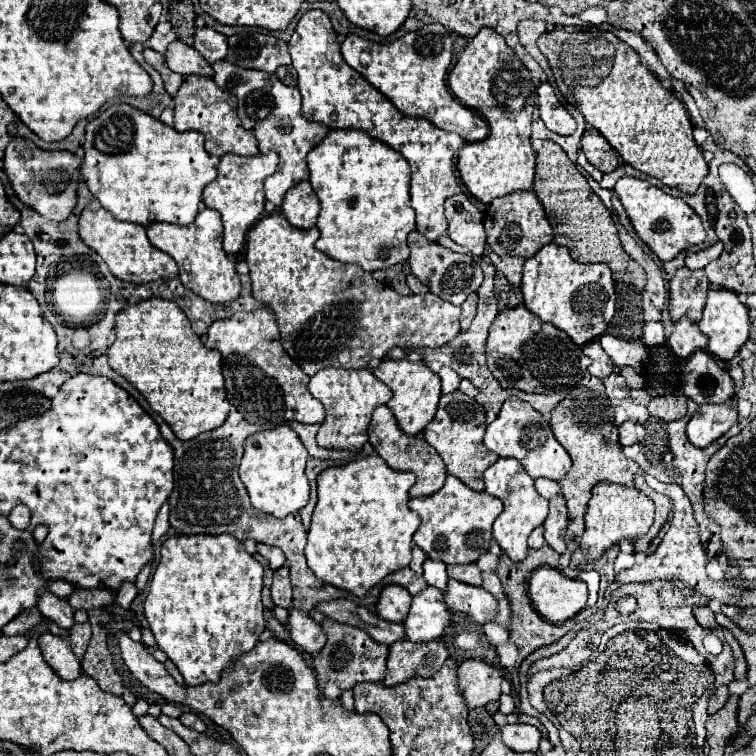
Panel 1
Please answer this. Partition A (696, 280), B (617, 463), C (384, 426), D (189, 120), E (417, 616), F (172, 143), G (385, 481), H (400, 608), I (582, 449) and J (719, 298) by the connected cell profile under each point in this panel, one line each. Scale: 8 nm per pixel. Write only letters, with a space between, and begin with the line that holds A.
A
B I
C
D
E
F
G
H
J

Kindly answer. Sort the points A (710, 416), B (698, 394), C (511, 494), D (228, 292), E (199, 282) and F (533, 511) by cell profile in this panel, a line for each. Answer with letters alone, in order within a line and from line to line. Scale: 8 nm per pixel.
A
B
C F
D E

